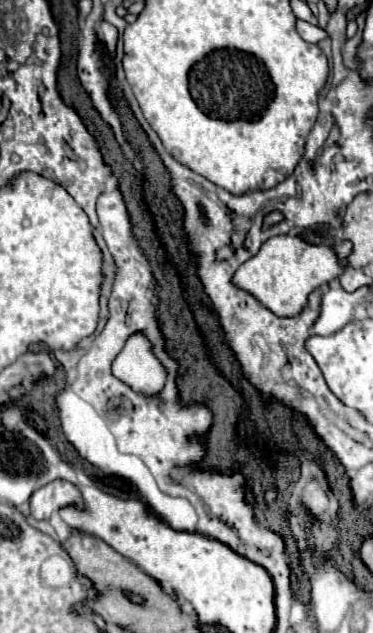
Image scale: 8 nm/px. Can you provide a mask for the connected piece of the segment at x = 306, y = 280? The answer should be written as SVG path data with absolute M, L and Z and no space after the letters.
M277 235L269 237L261 251L247 259L235 273L233 283L249 293L253 293L267 309L271 309L275 315L285 315L293 317L297 315L305 303L307 295L319 287L329 283L331 279L337 279L343 275L343 263L335 255L333 245L321 243L321 245L311 245L303 241L301 237L293 235Z

